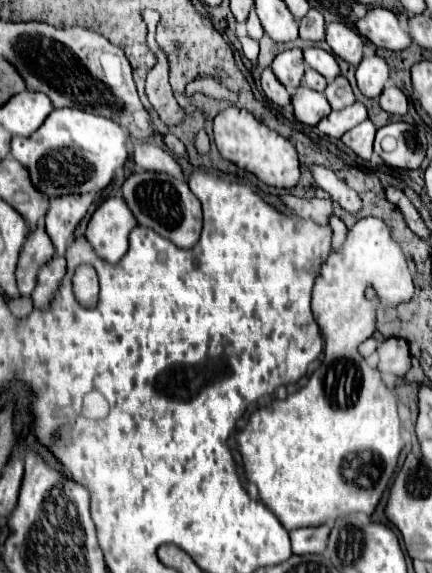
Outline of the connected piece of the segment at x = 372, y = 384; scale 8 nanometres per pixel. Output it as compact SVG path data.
M364 217L360 219L350 231L348 231L348 237L346 237L346 243L342 247L340 253L330 253L328 259L322 263L322 269L318 273L318 279L314 283L314 291L312 291L312 313L314 313L314 319L324 335L324 341L326 341L326 347L324 347L324 361L322 365L312 373L312 377L308 379L308 385L302 387L298 393L286 397L284 401L278 401L274 399L268 407L262 407L258 411L254 411L250 415L250 421L248 425L238 431L236 435L236 443L238 443L238 451L242 455L242 461L244 461L244 473L246 473L246 479L250 483L254 483L258 487L258 495L260 495L260 501L278 517L278 521L286 527L286 531L292 531L292 529L300 529L300 527L306 527L306 525L322 525L322 523L328 523L328 521L334 521L338 515L342 513L366 513L366 515L372 515L372 511L376 509L384 489L388 487L388 481L396 469L396 463L398 463L398 455L404 447L404 441L400 437L400 419L398 419L398 411L396 411L396 393L392 389L388 389L384 385L384 381L380 379L380 373L370 367L364 357L358 353L358 345L368 339L372 333L374 333L374 313L376 313L376 305L370 303L366 297L364 297L364 291L366 287L374 287L376 293L380 295L380 301L388 307L394 307L398 305L400 301L410 301L412 293L414 293L414 281L412 281L412 275L408 271L408 265L406 265L406 259L402 255L402 249L394 243L394 239L390 237L390 231L386 229L386 225L382 225L382 221L378 221L376 217Z

